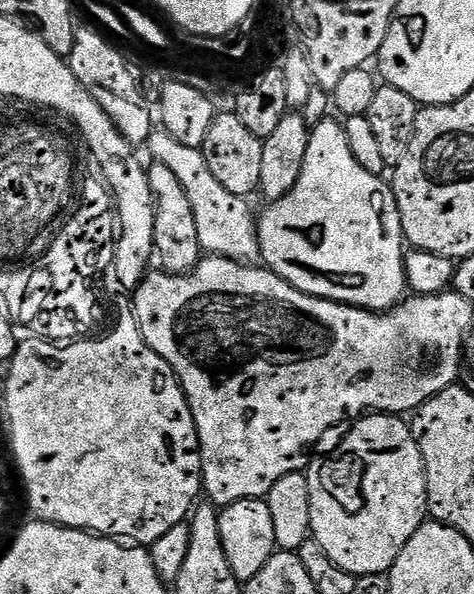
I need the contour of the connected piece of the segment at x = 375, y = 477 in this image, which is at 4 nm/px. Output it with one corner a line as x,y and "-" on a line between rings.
370,412
365,416
357,419
349,427
350,430
342,438
342,443
331,452
327,458
318,458
309,463
308,469
305,471
308,480
308,492
310,493
310,503
312,504
312,524
310,525
310,533
313,541
320,544
320,548
324,548
324,552
328,552
328,560
332,560
332,564
336,564
340,568
344,568
344,572
352,572
356,576
365,576
368,574
389,575
392,564
396,564
396,556
400,556
400,552
404,552
404,544
408,544
408,540
412,540
412,536
416,532
416,528
420,528
422,523
427,521
428,507
426,504
426,473
424,472
424,460
420,456
420,448
418,441
414,439
414,431
409,425
406,426
401,417
387,414
385,412

